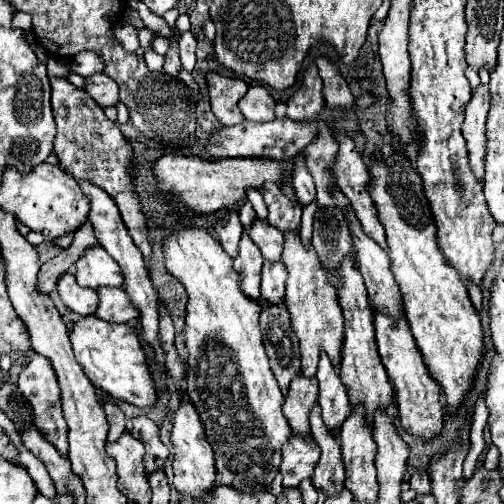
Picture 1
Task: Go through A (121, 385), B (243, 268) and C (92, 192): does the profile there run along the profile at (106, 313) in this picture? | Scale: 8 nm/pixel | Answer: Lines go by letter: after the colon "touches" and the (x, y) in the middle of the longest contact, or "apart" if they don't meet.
A: touches (113, 322)
B: apart
C: touches (133, 303)

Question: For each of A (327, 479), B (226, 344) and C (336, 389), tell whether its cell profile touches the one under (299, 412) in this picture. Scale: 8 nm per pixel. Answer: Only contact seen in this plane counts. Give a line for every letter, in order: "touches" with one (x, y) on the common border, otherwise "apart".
A: touches (308, 421)
B: touches (285, 416)
C: touches (318, 388)

